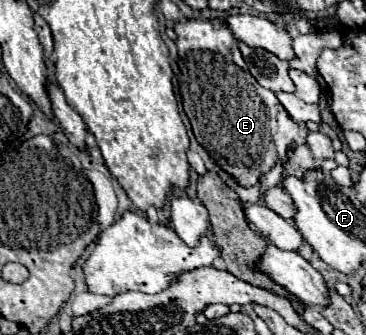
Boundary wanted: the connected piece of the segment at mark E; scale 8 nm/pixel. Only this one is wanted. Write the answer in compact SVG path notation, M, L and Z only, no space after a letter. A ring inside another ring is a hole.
M186 20L178 22L174 26L176 32L176 46L178 46L178 56L188 68L188 100L182 100L184 112L190 118L192 130L196 140L210 152L210 156L216 160L218 166L222 166L230 176L238 180L242 186L252 186L260 180L262 174L270 170L278 160L284 156L290 156L290 160L284 164L284 176L294 174L302 176L306 170L316 168L316 162L306 146L306 128L300 128L288 112L282 108L274 92L262 88L254 76L248 72L248 66L238 50L238 40L226 26L214 26L210 20ZM290 142L298 142L298 148L288 154Z

